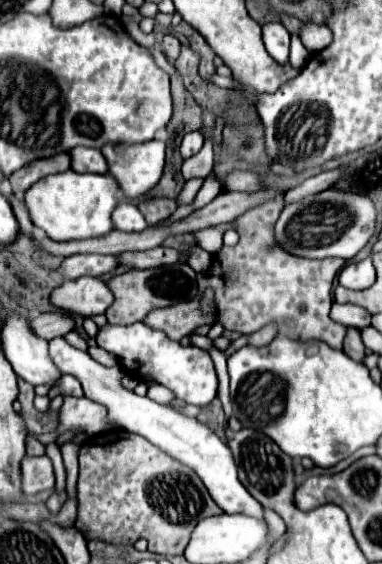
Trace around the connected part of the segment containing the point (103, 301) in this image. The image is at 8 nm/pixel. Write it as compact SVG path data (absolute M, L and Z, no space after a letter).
M82 276L78 280L70 280L58 286L52 292L50 300L56 308L64 312L92 316L104 314L112 306L114 294L104 280L94 276Z

